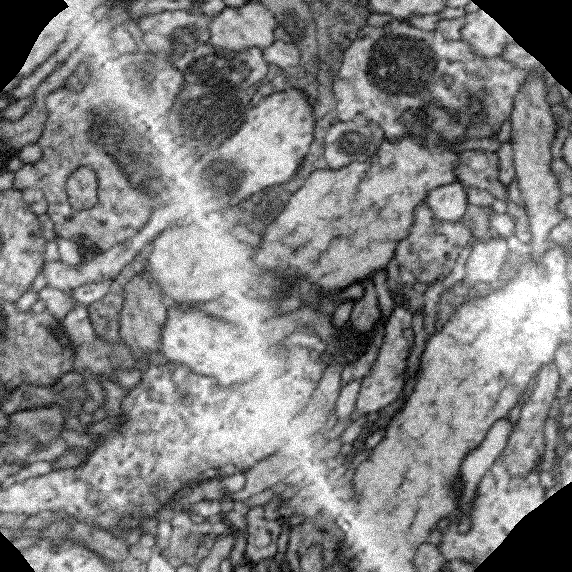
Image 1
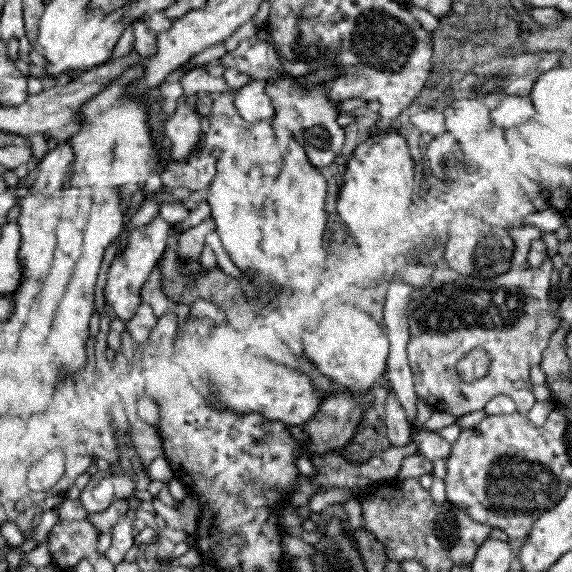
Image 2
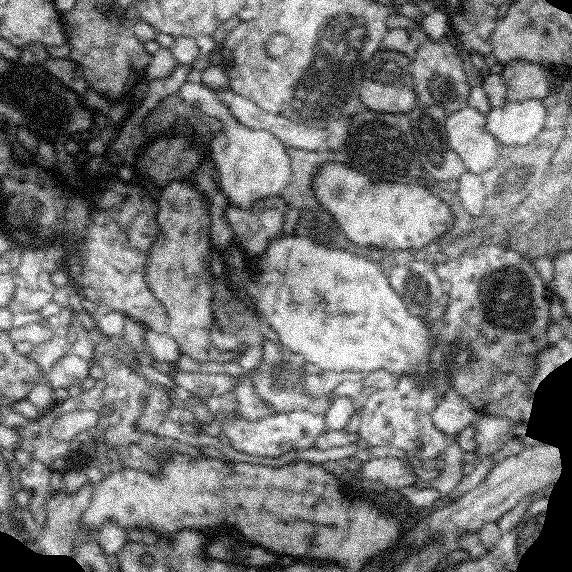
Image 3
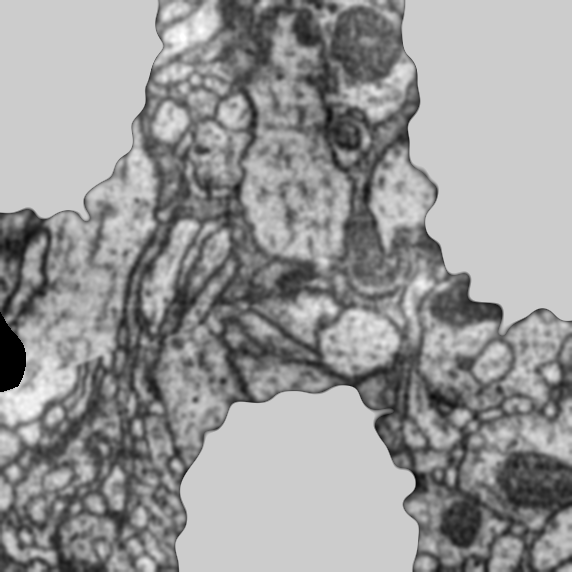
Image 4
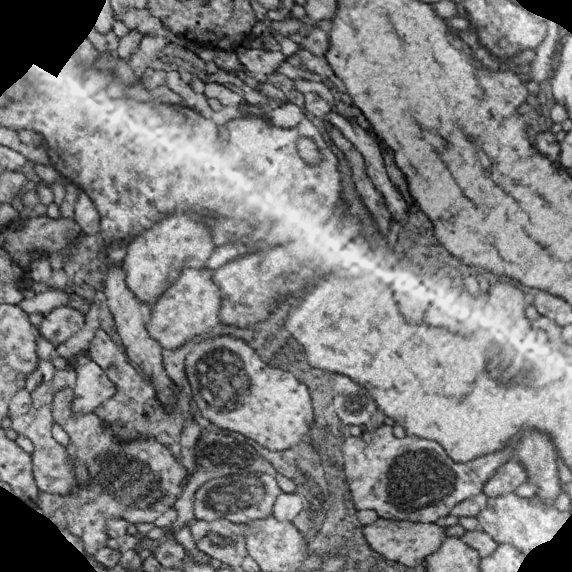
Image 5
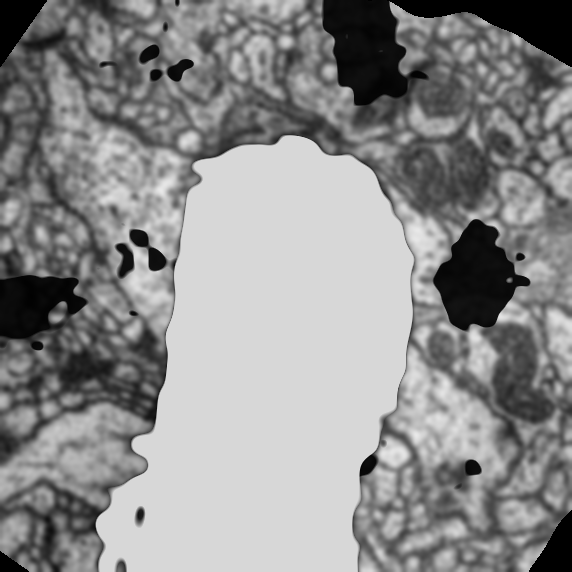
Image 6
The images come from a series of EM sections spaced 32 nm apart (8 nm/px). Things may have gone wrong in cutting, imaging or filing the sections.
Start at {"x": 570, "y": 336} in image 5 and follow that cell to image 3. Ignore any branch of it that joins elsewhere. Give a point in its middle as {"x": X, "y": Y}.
{"x": 490, "y": 536}

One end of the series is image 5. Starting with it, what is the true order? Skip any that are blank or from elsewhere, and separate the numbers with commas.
5, 6, 4, 1, 2, 3

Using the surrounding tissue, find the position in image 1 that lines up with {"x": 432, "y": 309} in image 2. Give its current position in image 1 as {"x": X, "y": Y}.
{"x": 156, "y": 175}

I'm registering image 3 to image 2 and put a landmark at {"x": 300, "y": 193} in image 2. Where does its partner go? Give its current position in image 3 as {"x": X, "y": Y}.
{"x": 357, "y": 285}

